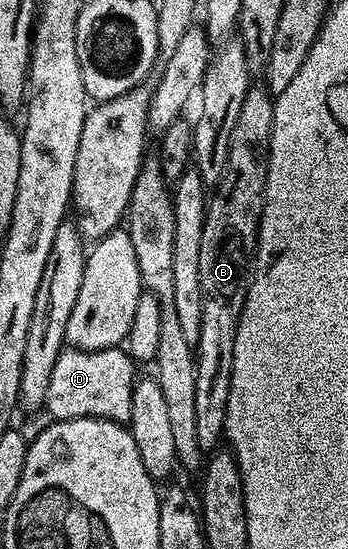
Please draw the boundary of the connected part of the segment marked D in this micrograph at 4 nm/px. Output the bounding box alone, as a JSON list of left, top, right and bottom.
[45,348,137,423]

